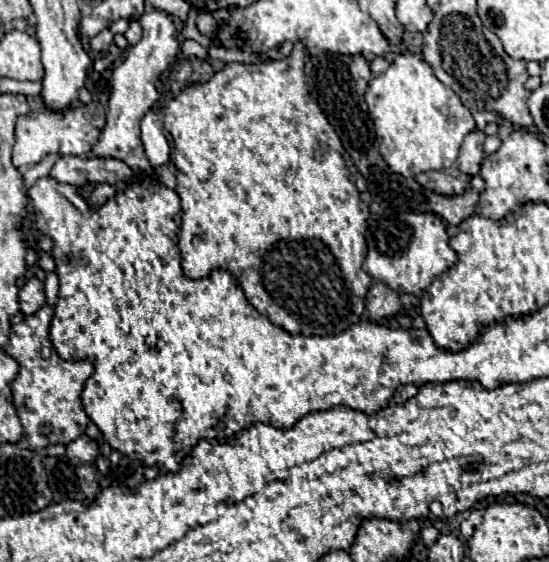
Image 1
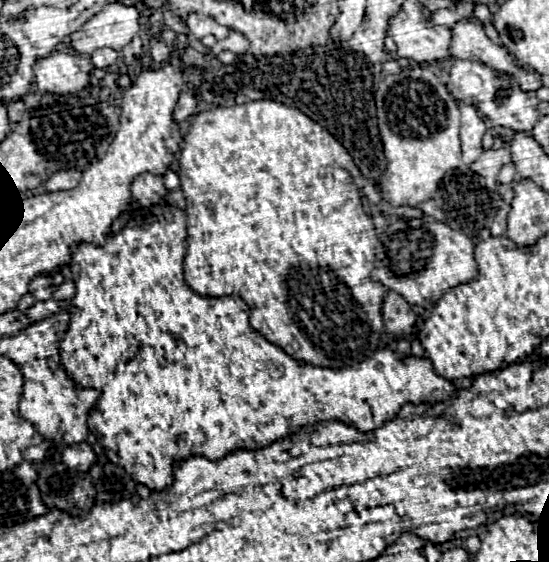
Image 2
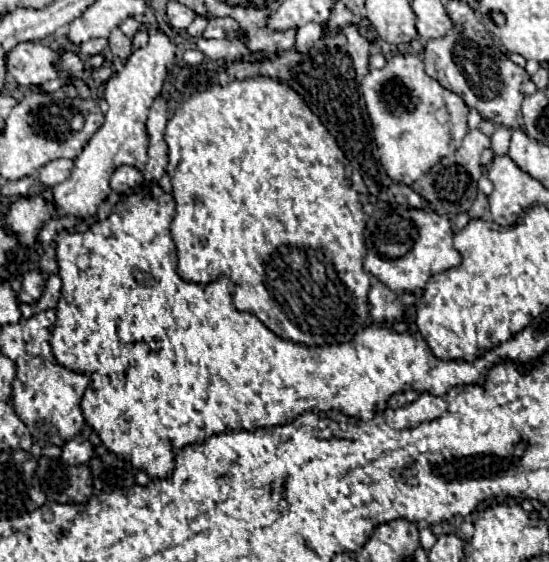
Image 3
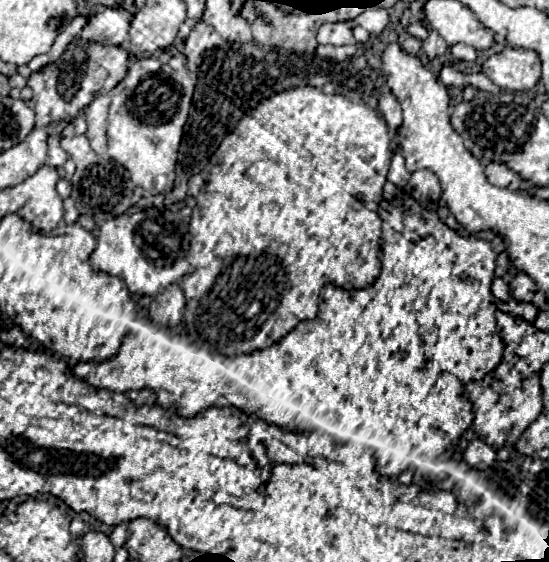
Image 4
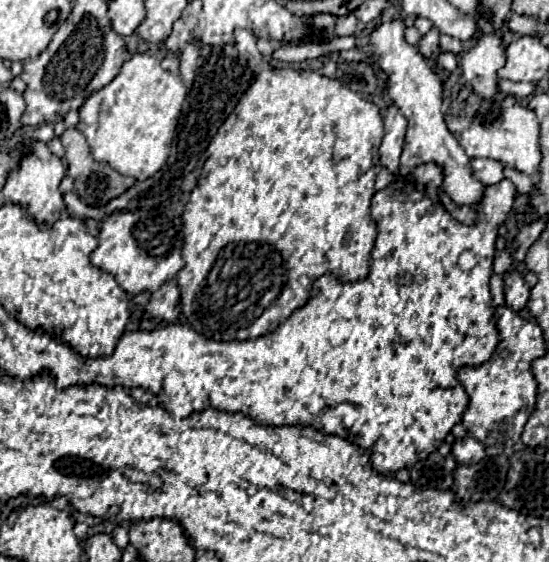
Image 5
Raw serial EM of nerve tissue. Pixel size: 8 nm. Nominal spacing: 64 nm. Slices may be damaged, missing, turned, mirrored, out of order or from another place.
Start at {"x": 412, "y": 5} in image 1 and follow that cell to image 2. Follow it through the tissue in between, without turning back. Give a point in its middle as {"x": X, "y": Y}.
{"x": 469, "y": 41}

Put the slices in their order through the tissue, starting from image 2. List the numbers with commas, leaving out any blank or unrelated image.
2, 4, 3, 5, 1

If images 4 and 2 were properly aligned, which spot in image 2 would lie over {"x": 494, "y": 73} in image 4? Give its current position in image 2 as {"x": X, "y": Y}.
{"x": 76, "y": 75}

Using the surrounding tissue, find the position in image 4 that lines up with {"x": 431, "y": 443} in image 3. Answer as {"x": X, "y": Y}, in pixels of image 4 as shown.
{"x": 112, "y": 440}

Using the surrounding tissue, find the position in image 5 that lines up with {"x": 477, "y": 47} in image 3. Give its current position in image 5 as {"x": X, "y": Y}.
{"x": 71, "y": 47}

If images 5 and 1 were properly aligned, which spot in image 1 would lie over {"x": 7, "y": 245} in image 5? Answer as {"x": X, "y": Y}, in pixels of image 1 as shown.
{"x": 541, "y": 245}

